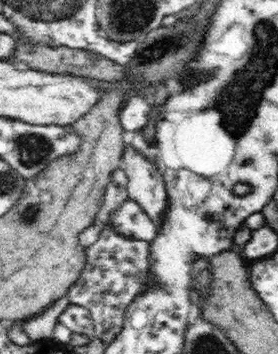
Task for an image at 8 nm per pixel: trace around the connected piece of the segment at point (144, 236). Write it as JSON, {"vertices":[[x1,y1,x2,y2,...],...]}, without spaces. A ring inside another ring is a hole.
{"vertices":[[129,199,123,201,118,209,109,215,107,224,130,239,153,241,158,230,157,223,144,212,144,209,136,201]]}

